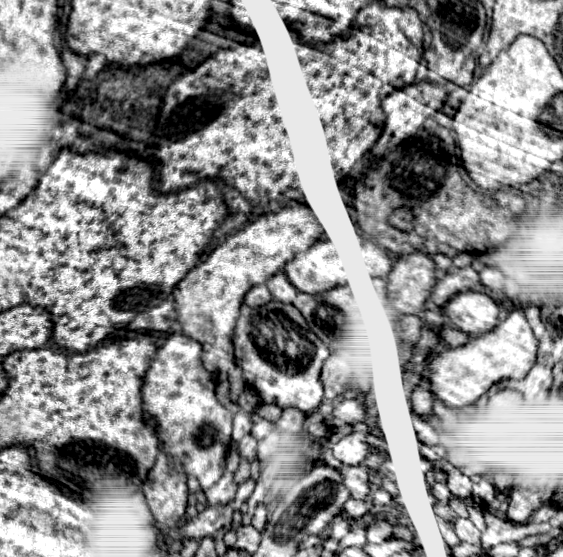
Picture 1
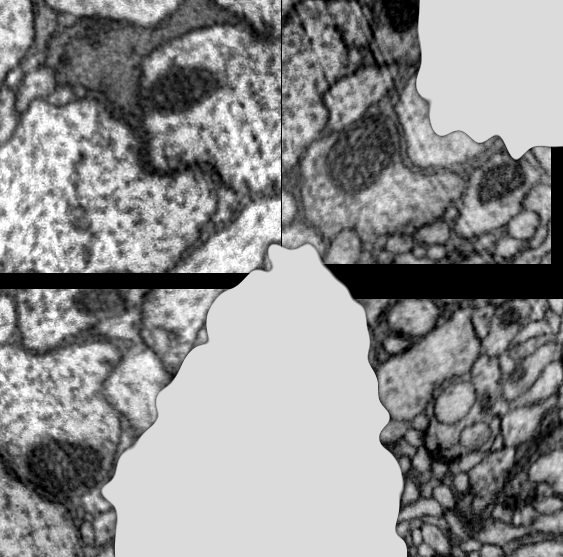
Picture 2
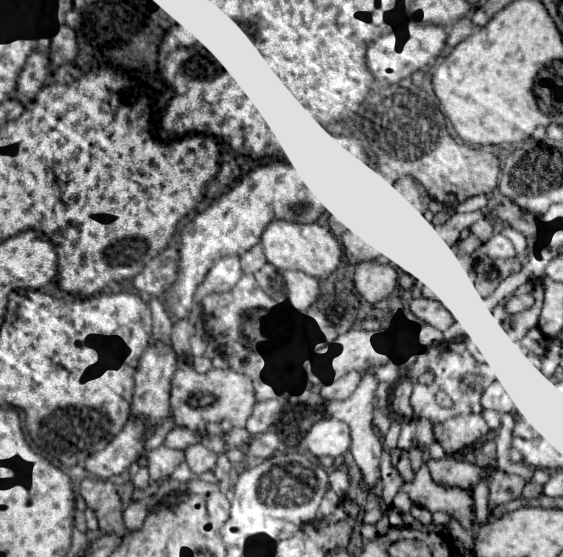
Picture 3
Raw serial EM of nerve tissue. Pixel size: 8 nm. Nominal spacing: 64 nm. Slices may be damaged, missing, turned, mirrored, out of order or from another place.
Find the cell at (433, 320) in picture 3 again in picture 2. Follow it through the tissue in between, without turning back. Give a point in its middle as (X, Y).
(483, 315)

